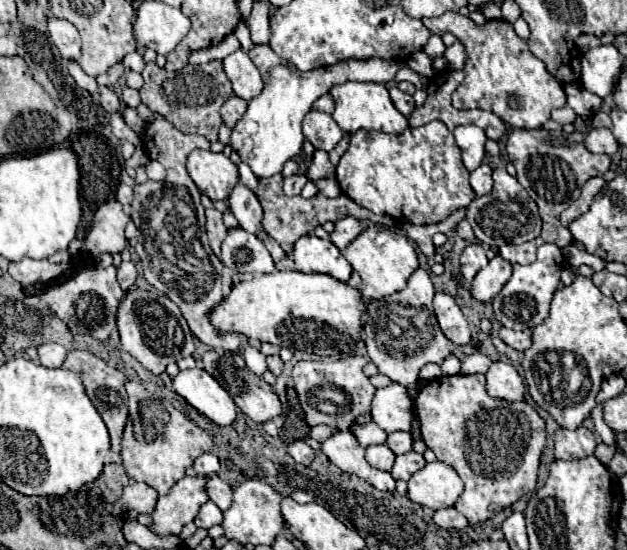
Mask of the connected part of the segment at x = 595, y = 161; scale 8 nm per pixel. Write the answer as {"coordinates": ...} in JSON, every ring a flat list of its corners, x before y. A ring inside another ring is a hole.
{"coordinates":[[515,128,509,132,507,136,507,154,509,160,513,162,513,166,517,168,517,180,521,182,521,186,525,186,527,194,537,202,539,206,539,214,543,220,543,232,541,236,537,236,531,242,513,246,507,246,507,254,505,258,513,264,531,264,535,258,535,250,541,244,553,242,557,246,567,246,573,242,573,236,567,228,561,226,559,222,559,214,573,202,579,198,581,194,581,186,593,178,593,176,603,176,609,170,611,158,607,154,593,154,585,148,583,144,585,134,573,132,573,134,565,134,565,132,555,132,549,134,547,130,539,128,539,130,521,130]]}

